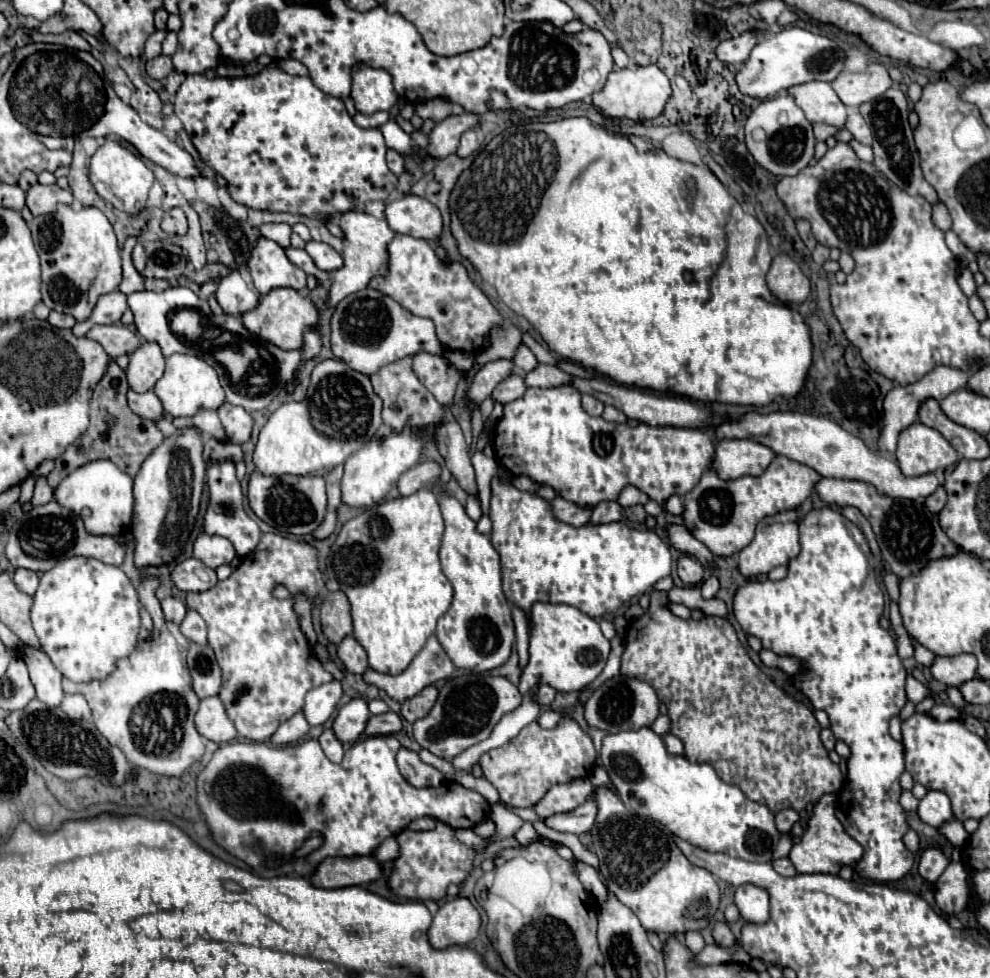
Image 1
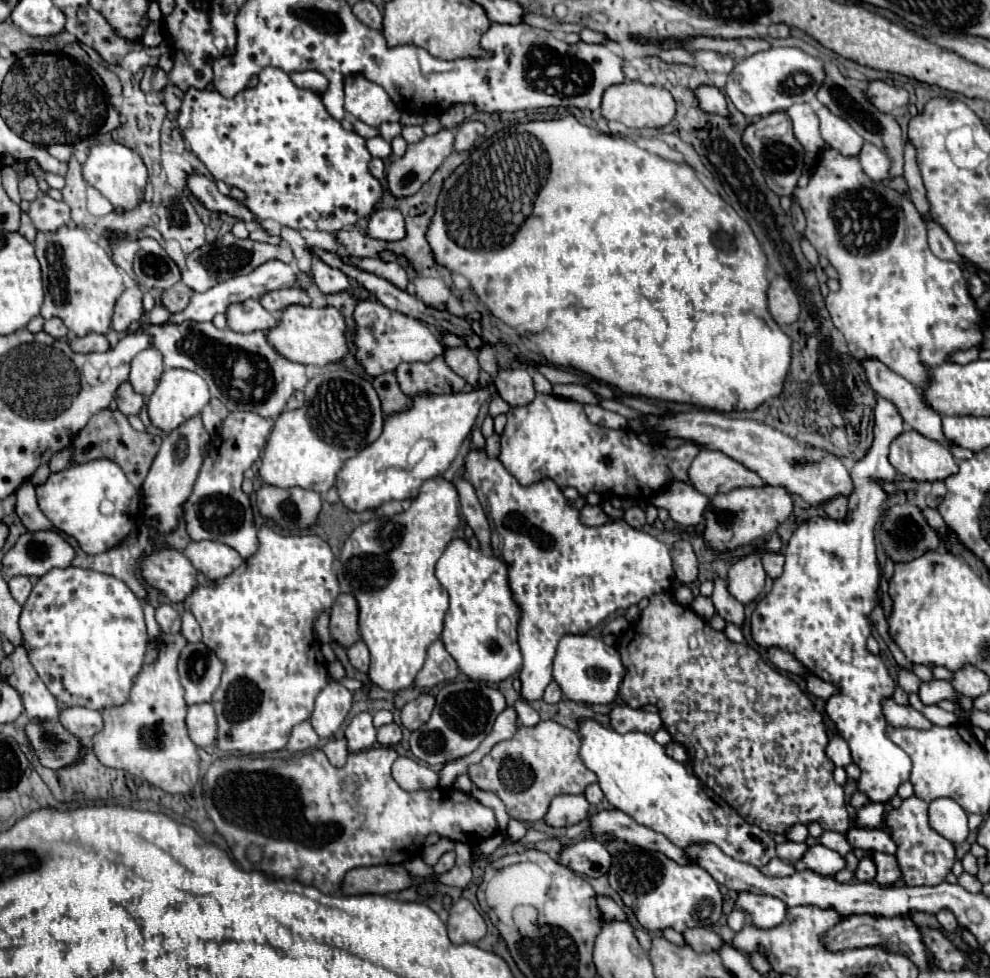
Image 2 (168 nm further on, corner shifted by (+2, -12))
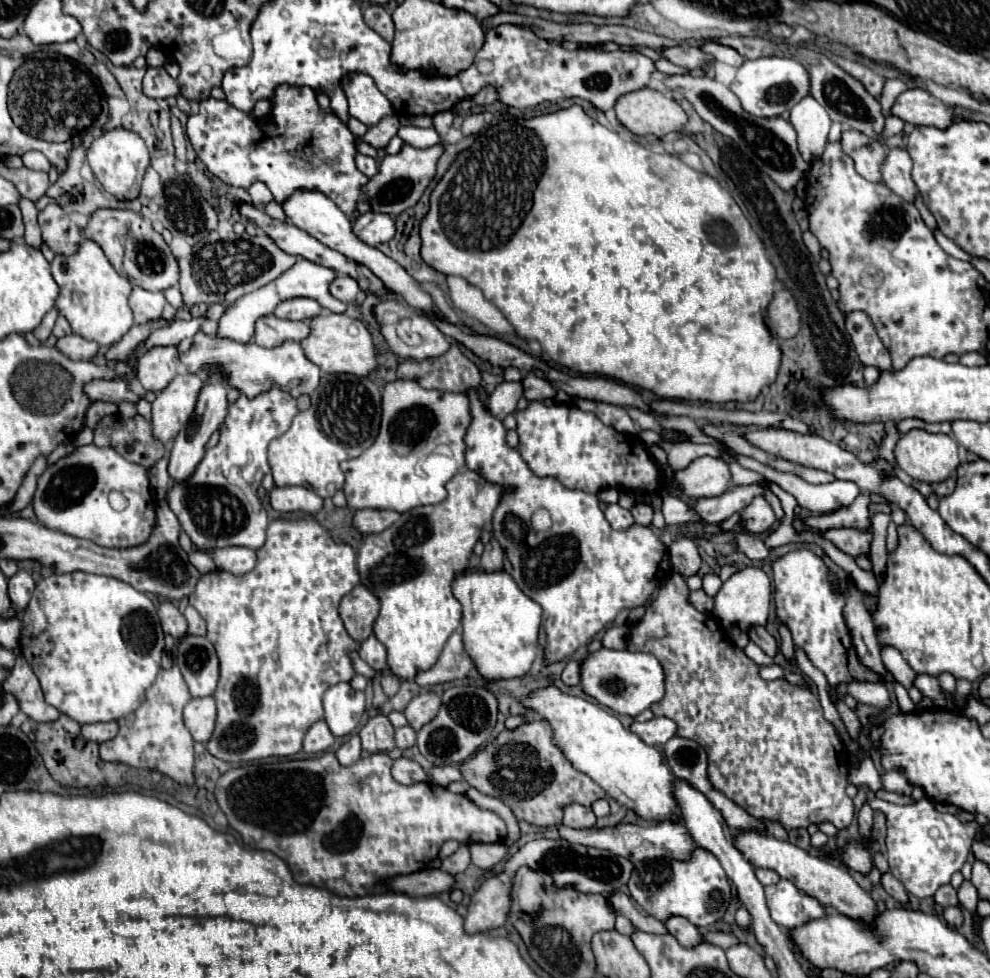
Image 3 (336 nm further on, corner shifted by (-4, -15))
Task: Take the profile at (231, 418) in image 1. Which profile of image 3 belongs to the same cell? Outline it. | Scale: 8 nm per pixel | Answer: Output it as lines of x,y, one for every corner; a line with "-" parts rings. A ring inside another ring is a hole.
273,386
255,398
241,396
231,404
229,414
219,428
217,446
205,452
203,460
187,480
173,484
167,494
169,508
199,550
225,546
259,550
265,544
269,522
257,496
257,488
263,476
269,474
267,446
291,426
297,412
295,398
279,386

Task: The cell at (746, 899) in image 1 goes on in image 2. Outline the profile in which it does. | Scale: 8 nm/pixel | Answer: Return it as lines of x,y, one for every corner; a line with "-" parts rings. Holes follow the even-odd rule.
739,893
735,907
743,911
749,921
759,929
777,927
785,919
785,903
777,897
769,895
753,895
753,893

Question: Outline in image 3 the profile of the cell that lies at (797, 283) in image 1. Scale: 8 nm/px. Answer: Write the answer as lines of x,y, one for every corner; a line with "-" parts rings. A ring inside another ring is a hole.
779,290
773,296
767,306
767,326
781,340
793,338
799,332
799,310
791,292

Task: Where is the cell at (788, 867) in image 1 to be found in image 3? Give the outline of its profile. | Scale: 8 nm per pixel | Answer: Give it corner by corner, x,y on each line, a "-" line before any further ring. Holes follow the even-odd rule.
757,868
757,870
755,870
755,876
757,876
757,880
759,880
763,886
771,886
771,884
777,884
777,882
779,882
779,874
777,874
777,872
771,872
771,870

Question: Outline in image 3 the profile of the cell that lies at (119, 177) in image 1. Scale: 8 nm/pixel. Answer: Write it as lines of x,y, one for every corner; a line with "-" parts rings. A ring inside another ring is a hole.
113,128
103,132
87,150
87,162
103,188
119,200
133,200
141,192
145,168
149,166
149,150
137,132
127,128

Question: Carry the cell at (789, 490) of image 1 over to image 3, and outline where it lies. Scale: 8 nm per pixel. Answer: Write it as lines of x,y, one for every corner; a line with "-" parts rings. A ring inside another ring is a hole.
763,496
755,498
741,514
743,514
743,530
753,532
753,534
761,534
761,532
771,530
771,526
777,520
773,508
769,506
769,502

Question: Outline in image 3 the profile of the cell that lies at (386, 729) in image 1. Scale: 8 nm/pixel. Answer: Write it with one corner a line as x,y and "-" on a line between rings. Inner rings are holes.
401,726
395,730
397,748
411,748
415,746
415,740
417,740
417,732
411,726

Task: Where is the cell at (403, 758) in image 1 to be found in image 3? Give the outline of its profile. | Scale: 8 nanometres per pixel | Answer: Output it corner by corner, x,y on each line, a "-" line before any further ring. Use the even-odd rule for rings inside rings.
397,758
393,762
393,768
391,768
391,776
399,782
399,784
415,784
415,782
429,782
429,776
427,772
411,758

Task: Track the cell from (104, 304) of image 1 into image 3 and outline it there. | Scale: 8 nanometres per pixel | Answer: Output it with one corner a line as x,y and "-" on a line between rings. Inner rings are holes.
133,288
129,296
129,306
135,316
135,324
143,324
155,318
161,318
163,306
165,306
165,296
163,292
149,292
143,288

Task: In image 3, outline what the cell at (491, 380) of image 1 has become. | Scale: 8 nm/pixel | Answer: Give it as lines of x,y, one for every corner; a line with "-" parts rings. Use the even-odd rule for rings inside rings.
395,380
385,384
383,390
383,416
381,430
375,442
357,458
343,460
341,470
345,472
345,496
353,510
375,508
395,510
399,514
409,512
417,506
439,504
445,500
445,484
461,470
465,470
465,442
463,436
471,424
469,398
467,394
425,390
415,380

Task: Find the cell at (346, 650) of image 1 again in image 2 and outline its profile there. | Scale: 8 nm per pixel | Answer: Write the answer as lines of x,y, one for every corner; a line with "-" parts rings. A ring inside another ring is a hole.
357,641
355,645
351,645
347,649
347,657
349,657
349,663
357,671
367,673
367,669
369,669
369,651
367,651
367,645
363,641

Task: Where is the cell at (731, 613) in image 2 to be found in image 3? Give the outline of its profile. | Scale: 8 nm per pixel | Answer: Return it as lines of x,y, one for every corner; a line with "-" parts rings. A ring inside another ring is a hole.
755,626
755,628
751,628
749,638
751,638
751,642
755,642
755,644
757,644
767,656
771,656
771,658
779,652
777,640
775,640
763,626

